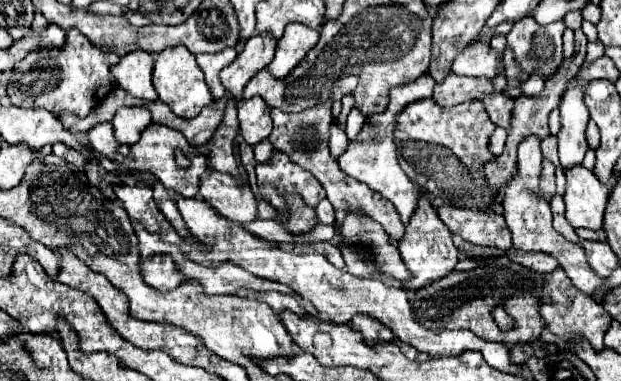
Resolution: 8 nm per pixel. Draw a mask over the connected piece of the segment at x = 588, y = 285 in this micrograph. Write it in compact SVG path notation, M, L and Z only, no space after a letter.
M532 135L520 141L520 149L518 149L518 171L516 175L510 179L508 187L506 187L506 195L504 195L504 219L506 225L512 233L512 243L514 249L524 249L524 251L540 251L540 253L548 253L552 255L560 267L564 269L564 273L568 275L568 279L584 293L592 295L602 279L594 275L594 271L590 269L590 265L586 263L586 255L582 245L570 243L566 241L560 233L556 233L556 229L552 227L552 211L550 205L542 199L538 187L540 187L540 169L542 169L542 153L540 153L540 137Z

